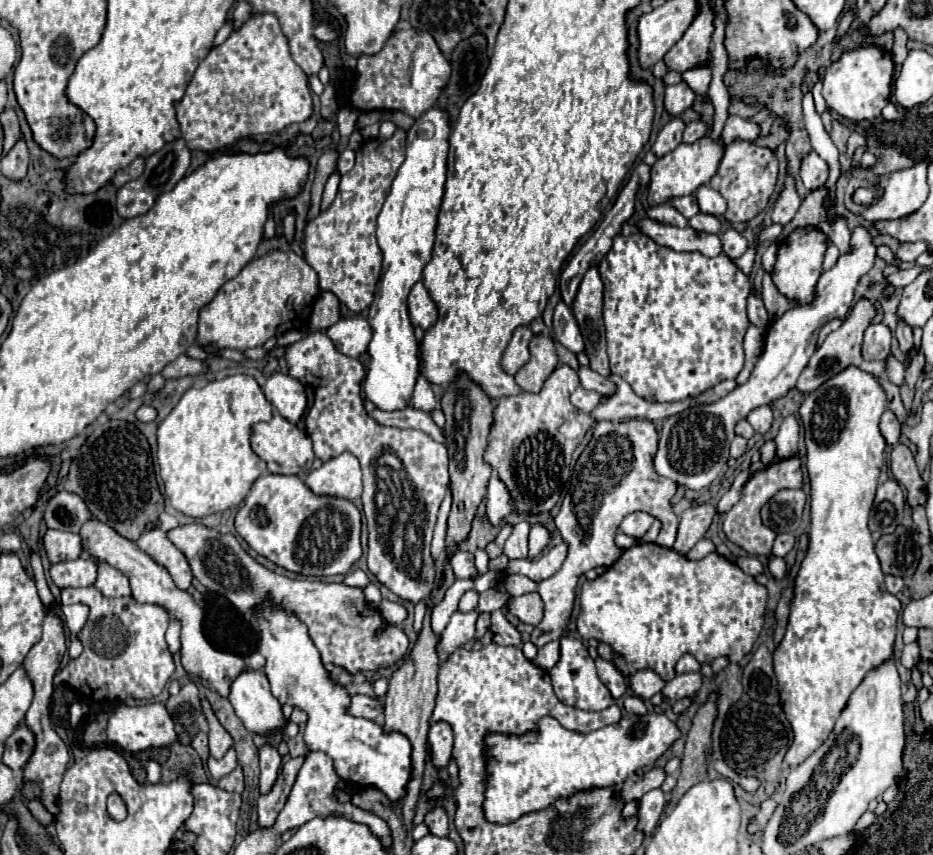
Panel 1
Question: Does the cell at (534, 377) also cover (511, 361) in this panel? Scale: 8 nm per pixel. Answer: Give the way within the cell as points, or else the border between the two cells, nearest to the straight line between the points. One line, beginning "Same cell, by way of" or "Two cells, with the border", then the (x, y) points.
Two cells, with the border (515, 377), (515, 375), (518, 373), (518, 370), (522, 368), (524, 364), (527, 364), (527, 361), (529, 361), (530, 359), (530, 340), (535, 335)

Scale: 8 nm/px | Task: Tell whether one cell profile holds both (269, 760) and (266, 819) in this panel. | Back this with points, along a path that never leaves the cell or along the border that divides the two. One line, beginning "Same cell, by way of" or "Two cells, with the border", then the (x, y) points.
Two cells, with the border (258, 795), (264, 795), (271, 792), (271, 789), (274, 787), (275, 781), (278, 779), (282, 765)

